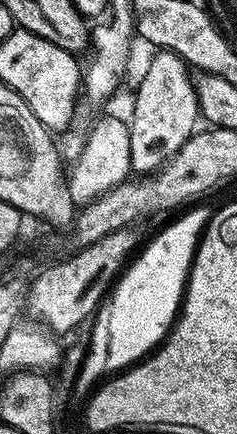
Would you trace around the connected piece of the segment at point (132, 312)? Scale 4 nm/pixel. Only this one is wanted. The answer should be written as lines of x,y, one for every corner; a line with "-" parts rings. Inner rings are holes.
199,206
188,207
179,214
184,216
176,215
174,217
176,220
168,228
161,229
148,244
146,241
138,255
124,267
116,279
107,300
111,306
111,367
109,367
111,374
126,370
132,364
138,364
144,356
154,352
163,343
163,339
175,322
175,317
179,315
179,305
183,303
187,276
191,273
191,263
195,260
195,249
199,247
199,237
202,236
213,215
212,209
195,207

